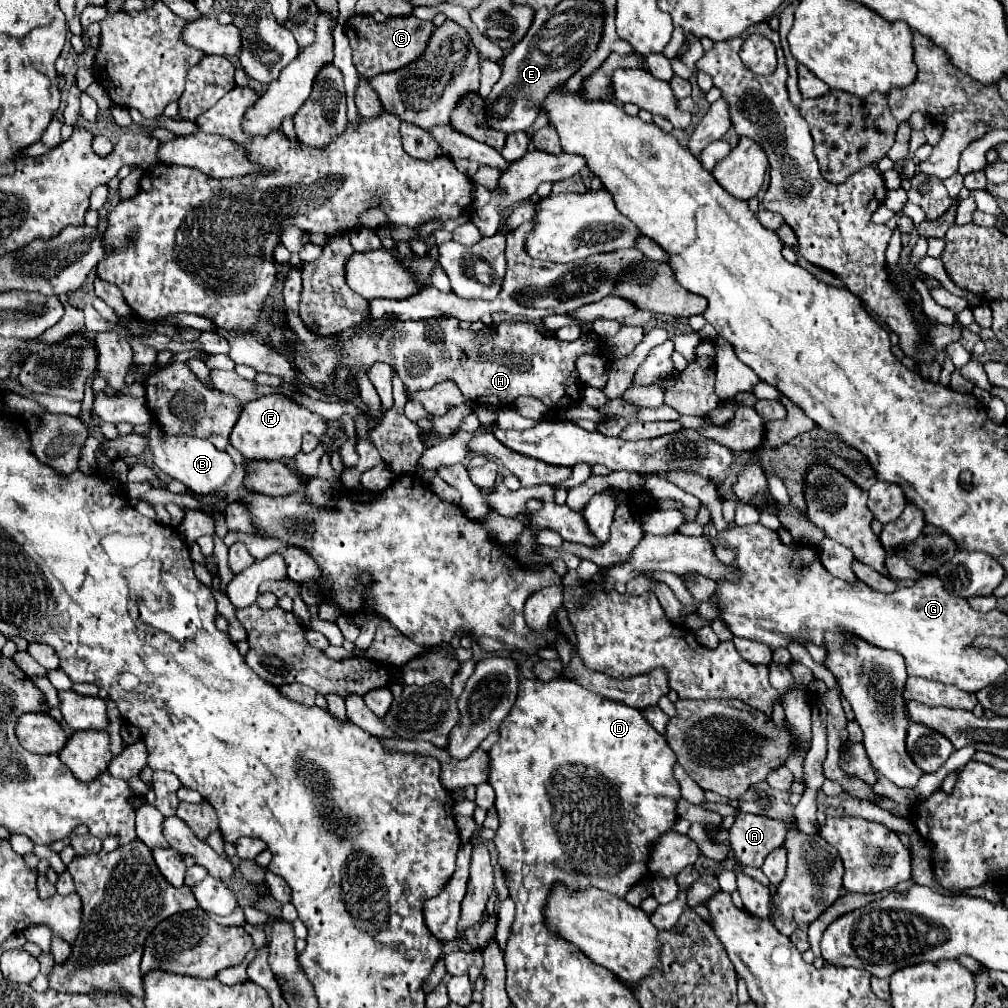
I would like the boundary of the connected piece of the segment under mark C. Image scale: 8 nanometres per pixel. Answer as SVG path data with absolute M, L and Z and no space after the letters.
M352 16L344 24L346 36L350 40L350 46L354 50L354 66L356 70L372 78L382 72L394 72L402 66L408 66L414 62L414 58L420 58L426 52L426 42L430 42L430 34L434 32L434 24L430 20L420 20L416 16L400 16L400 18L388 18L386 22L376 22L372 16Z

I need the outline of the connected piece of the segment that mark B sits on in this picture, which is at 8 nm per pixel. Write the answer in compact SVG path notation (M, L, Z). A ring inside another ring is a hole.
M152 426L148 430L148 438L150 438L150 450L154 454L154 464L170 478L184 482L196 494L210 494L218 490L220 486L224 486L224 482L228 482L228 478L234 472L234 462L230 454L218 450L208 440L192 438L192 436L170 436L164 434L158 426Z

